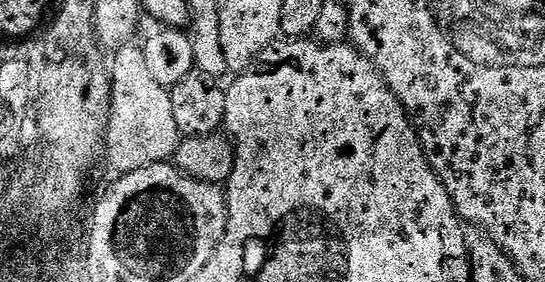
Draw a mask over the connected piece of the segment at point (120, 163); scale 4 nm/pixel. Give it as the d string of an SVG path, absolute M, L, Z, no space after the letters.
M139 45L121 46L115 51L113 64L112 111L109 124L112 125L112 150L107 165L116 169L117 175L129 174L138 168L168 162L175 155L182 141L182 133L174 120L169 87L158 84L150 72L149 65Z

